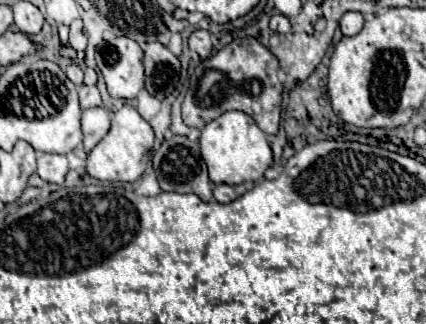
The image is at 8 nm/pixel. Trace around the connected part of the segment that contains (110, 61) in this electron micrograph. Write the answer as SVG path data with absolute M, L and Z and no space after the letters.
M126 36L98 44L96 72L104 78L112 98L136 98L136 94L144 88L142 48Z

